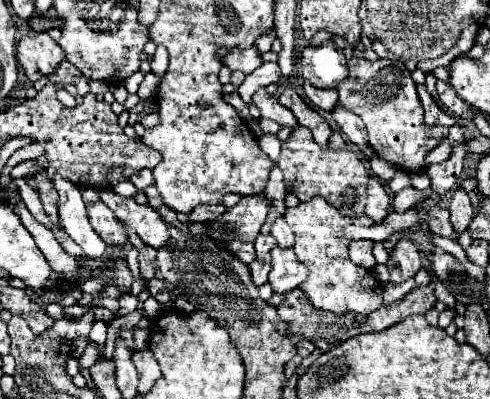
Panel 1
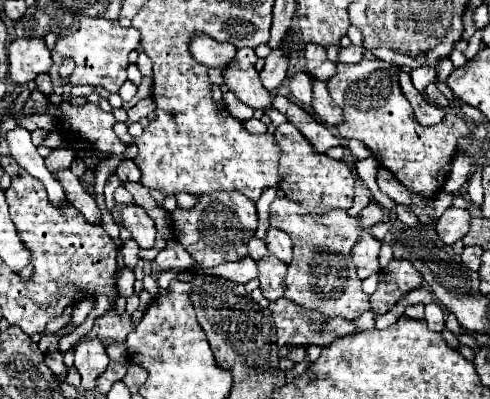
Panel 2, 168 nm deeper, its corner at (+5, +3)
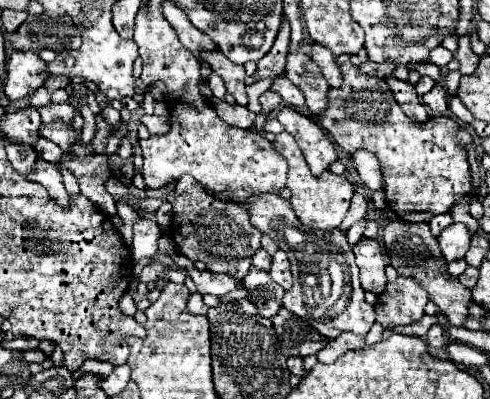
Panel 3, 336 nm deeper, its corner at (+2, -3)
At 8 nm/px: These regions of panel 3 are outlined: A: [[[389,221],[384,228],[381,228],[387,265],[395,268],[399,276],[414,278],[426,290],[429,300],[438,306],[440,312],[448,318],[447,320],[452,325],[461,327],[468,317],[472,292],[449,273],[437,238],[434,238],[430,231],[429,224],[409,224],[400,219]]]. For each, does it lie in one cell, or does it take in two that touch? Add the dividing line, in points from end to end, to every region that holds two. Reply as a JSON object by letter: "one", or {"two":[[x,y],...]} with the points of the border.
{"A":"one"}

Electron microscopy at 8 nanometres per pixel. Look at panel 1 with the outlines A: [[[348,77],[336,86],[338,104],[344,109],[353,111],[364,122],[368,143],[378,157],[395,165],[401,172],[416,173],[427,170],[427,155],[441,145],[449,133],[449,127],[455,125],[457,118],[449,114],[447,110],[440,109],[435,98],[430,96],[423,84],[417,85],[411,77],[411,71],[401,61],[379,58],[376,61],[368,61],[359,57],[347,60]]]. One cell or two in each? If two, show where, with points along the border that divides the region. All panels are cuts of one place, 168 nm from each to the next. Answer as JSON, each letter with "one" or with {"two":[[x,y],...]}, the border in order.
{"A":{"two":[[416,84],[415,89],[422,108],[423,122],[430,127],[435,125],[448,127]]}}

